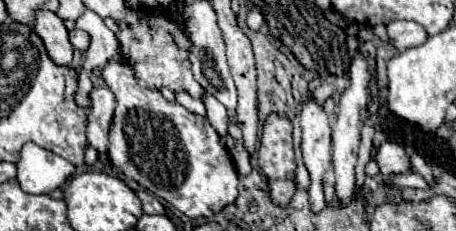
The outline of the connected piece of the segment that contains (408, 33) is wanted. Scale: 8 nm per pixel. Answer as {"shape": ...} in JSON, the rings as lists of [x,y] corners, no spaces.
{"shape":[[[395,20],[387,24],[387,34],[389,34],[389,42],[399,50],[407,50],[413,46],[421,46],[427,40],[427,32],[425,28],[421,28],[421,24],[417,22],[409,22],[409,20]]]}

